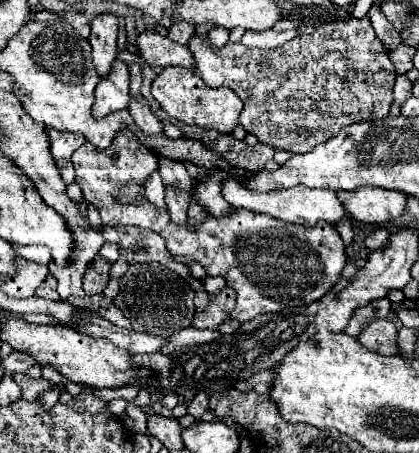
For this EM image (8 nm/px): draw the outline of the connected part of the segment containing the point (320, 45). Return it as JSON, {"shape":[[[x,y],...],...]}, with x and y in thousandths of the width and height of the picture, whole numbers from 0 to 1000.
{"shape":[[[807,38],[797,42],[797,51],[768,51],[768,60],[749,60],[740,77],[716,77],[716,86],[640,113],[592,108],[549,91],[520,108],[516,99],[487,91],[482,77],[458,77],[449,86],[449,108],[458,113],[468,157],[492,188],[539,188],[582,223],[582,241],[568,272],[592,294],[611,298],[621,316],[640,316],[659,329],[735,338],[754,320],[807,298],[807,289],[821,276],[835,276],[835,254],[874,254],[874,267],[883,267],[883,254],[893,254],[893,227],[912,227],[921,210],[936,210],[938,227],[936,201],[945,157],[936,135],[926,130],[926,108],[912,95],[902,95],[878,38]]]}

